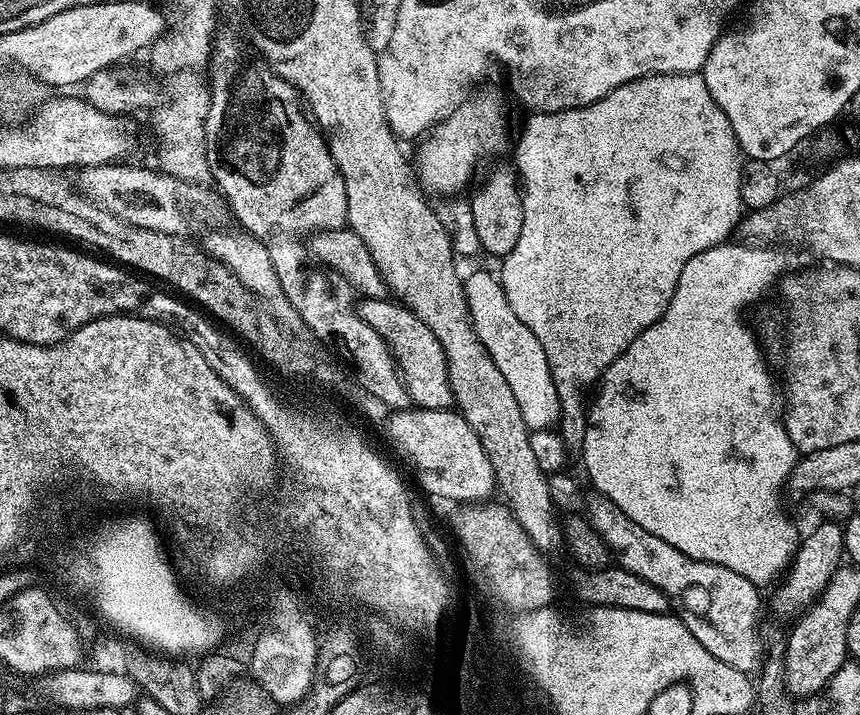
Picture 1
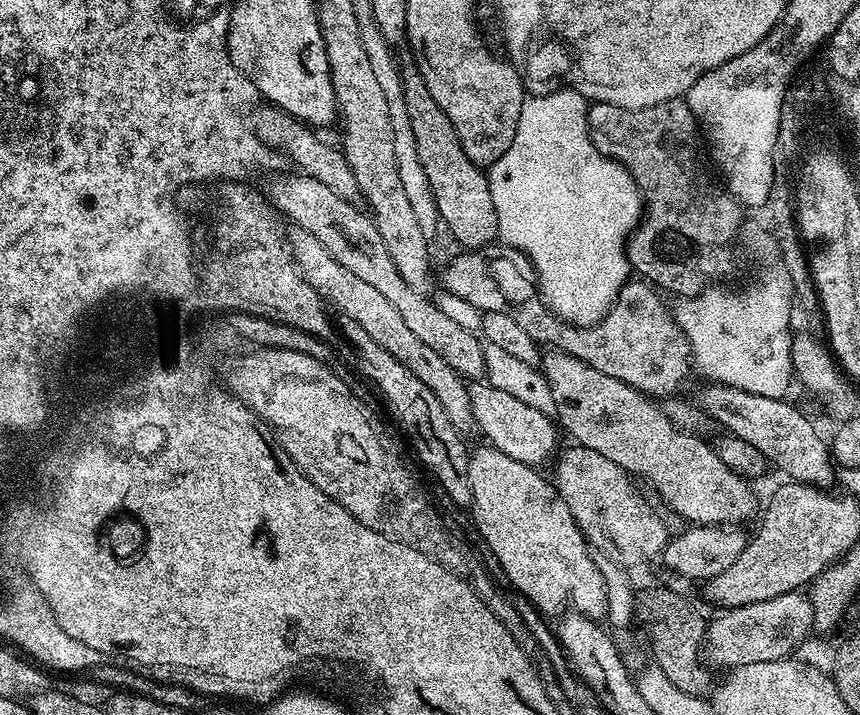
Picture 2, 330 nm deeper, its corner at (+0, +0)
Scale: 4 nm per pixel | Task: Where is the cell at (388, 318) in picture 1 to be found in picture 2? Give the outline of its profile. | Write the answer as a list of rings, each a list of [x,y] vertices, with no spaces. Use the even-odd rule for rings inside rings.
[[[472,382],[467,385],[470,394],[470,406],[474,410],[474,418],[479,435],[484,435],[491,447],[502,454],[514,458],[514,462],[522,462],[533,466],[541,466],[557,455],[556,432],[558,424],[551,415],[536,410],[514,398],[504,390],[496,389],[487,382]]]

